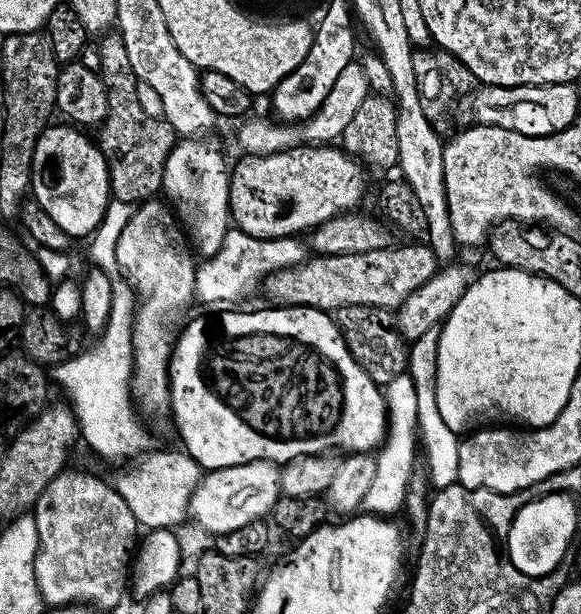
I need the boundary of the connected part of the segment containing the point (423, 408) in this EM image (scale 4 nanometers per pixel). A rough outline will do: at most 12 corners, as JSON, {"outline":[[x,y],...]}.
{"outline":[[440,325],[409,346],[426,473],[433,488],[458,482],[459,436],[436,406]]}

